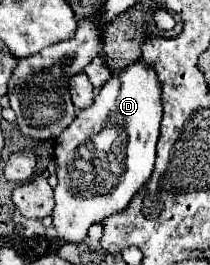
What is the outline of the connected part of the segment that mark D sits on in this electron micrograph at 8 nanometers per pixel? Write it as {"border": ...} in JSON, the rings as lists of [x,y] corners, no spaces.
{"border":[[[142,58],[122,68],[118,74],[98,90],[94,104],[86,110],[80,110],[74,122],[60,134],[56,140],[56,176],[58,186],[54,188],[54,228],[58,236],[66,242],[82,242],[88,228],[96,222],[102,222],[110,214],[124,210],[132,196],[140,190],[140,186],[150,178],[156,158],[156,142],[160,136],[160,120],[162,120],[162,84],[152,66],[148,66]]]}

